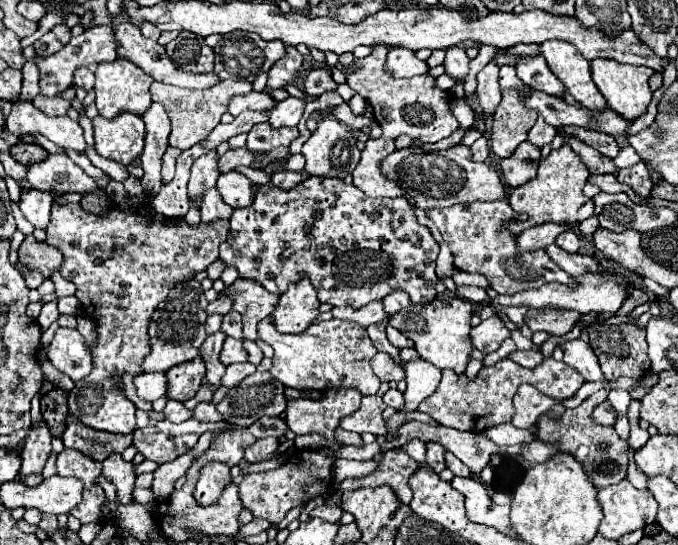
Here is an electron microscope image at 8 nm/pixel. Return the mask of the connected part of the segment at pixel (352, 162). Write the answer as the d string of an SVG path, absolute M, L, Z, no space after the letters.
M335 118L319 120L317 130L303 144L305 172L315 176L345 178L357 166L361 152L353 132Z

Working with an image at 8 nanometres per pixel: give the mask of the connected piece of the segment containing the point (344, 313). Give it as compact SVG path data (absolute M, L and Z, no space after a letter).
M371 302L371 304L367 304L359 310L353 310L351 306L333 308L331 314L339 320L347 320L347 322L353 322L353 324L359 324L359 326L371 326L371 324L377 324L377 322L385 320L381 302Z

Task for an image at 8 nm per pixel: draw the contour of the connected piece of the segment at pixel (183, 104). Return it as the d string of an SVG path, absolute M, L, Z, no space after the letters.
M221 80L211 88L205 90L191 90L191 88L179 88L165 82L153 82L151 84L151 96L155 102L161 102L171 118L171 136L169 144L175 148L191 148L193 144L203 140L203 134L209 134L211 128L215 128L221 120L221 114L227 112L227 104L233 96L249 94L253 90L253 84L249 80Z

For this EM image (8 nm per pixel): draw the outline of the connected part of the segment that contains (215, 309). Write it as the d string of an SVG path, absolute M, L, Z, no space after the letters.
M221 296L221 298L217 298L215 302L209 302L209 306L207 306L207 314L209 316L213 316L213 314L227 314L231 310L231 302L229 302L229 298L227 296Z

